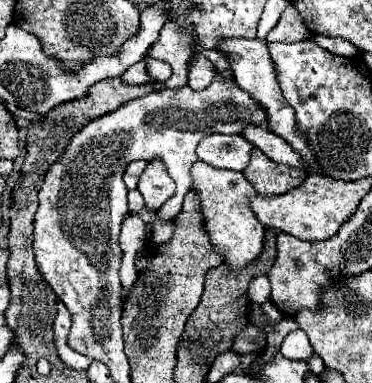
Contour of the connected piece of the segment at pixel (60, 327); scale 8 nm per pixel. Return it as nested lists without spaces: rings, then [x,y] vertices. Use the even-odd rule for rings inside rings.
[[[59,301],[57,303],[57,317],[55,317],[55,323],[53,323],[53,329],[55,329],[55,341],[59,347],[65,347],[67,345],[67,335],[69,335],[71,328],[71,313],[67,311],[67,307]]]

